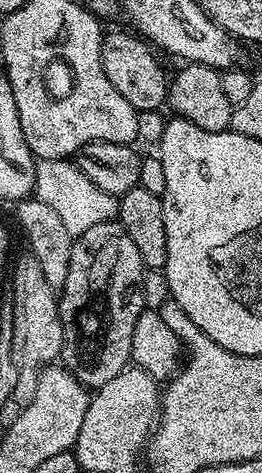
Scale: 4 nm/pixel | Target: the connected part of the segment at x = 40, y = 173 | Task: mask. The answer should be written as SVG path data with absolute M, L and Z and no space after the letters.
M41 159L34 166L34 191L33 196L44 203L50 213L55 213L68 230L72 238L84 235L91 227L100 223L115 220L118 215L118 198L108 195L101 187L96 187L84 171L70 159Z

